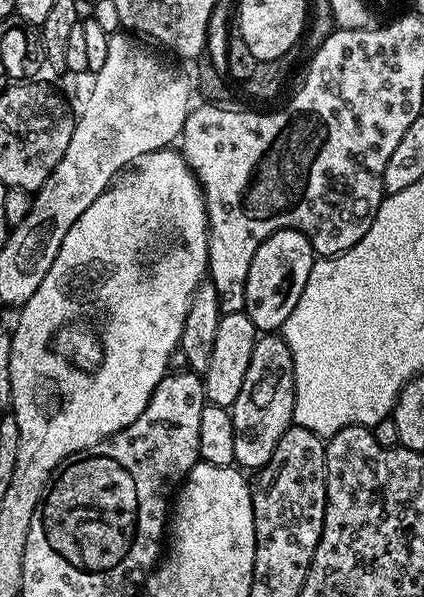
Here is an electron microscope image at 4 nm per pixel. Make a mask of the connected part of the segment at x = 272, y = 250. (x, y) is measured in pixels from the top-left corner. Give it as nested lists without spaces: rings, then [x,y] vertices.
[[[290,228],[271,234],[259,250],[255,250],[255,258],[251,258],[251,266],[247,269],[244,312],[258,333],[284,329],[291,310],[295,310],[295,302],[299,302],[299,294],[303,294],[303,286],[307,286],[307,278],[311,278],[314,259],[309,238]]]

